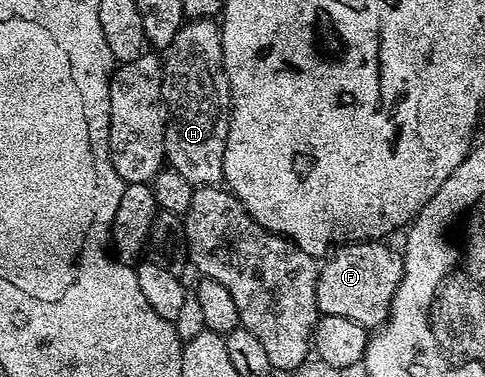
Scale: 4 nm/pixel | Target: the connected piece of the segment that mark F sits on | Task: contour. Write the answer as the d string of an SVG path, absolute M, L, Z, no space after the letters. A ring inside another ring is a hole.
M386 241L344 243L325 256L316 281L316 305L322 315L348 317L348 321L356 321L367 329L377 329L385 323L402 280L401 254L388 244Z

